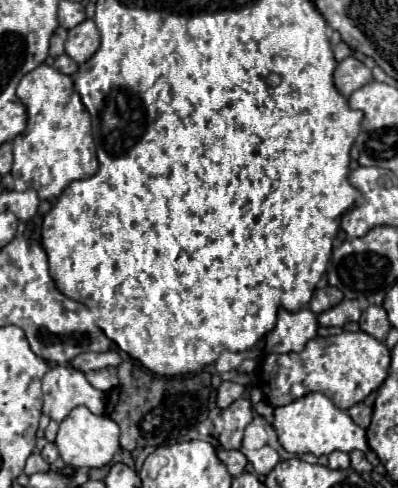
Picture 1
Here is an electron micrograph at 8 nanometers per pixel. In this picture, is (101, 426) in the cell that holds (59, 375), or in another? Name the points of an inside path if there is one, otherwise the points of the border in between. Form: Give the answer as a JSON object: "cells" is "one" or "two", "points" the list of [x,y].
{"cells":"two","points":[[59,423],[63,422],[64,418],[67,418],[68,414],[78,406],[85,406],[92,414],[103,415]]}

